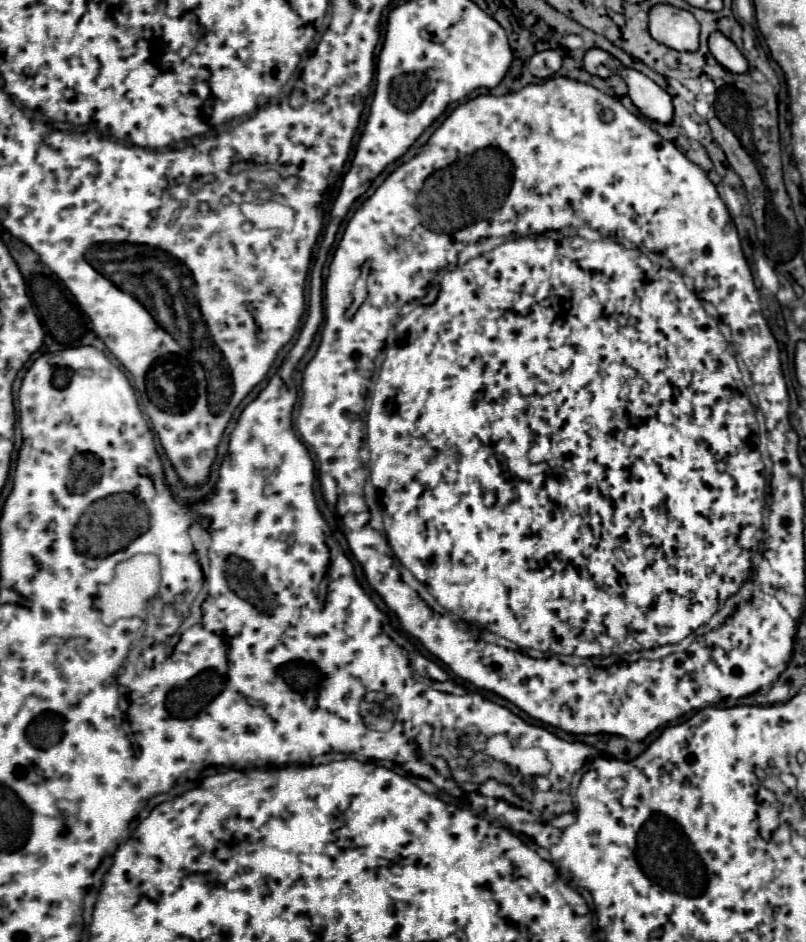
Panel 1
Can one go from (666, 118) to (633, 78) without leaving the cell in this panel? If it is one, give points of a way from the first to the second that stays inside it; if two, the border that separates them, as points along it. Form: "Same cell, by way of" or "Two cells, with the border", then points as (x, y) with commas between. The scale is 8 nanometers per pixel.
Same cell, by way of (651, 96)

